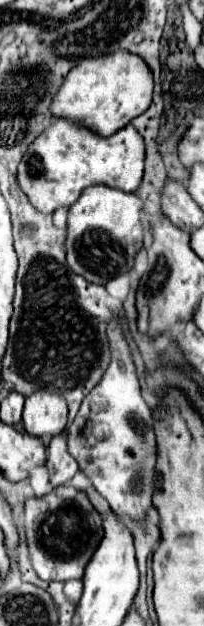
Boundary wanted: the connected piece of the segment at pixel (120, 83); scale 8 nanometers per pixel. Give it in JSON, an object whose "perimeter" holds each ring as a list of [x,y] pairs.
{"perimeter":[[[115,50],[107,56],[85,58],[67,74],[61,90],[53,98],[51,114],[83,122],[101,136],[111,136],[149,108],[153,86],[151,68],[137,54]]]}

